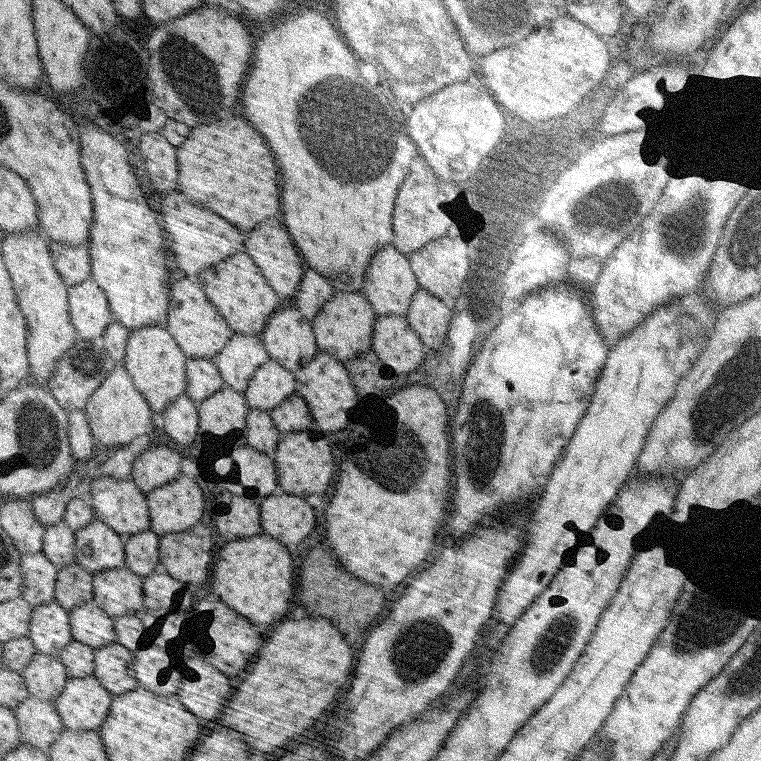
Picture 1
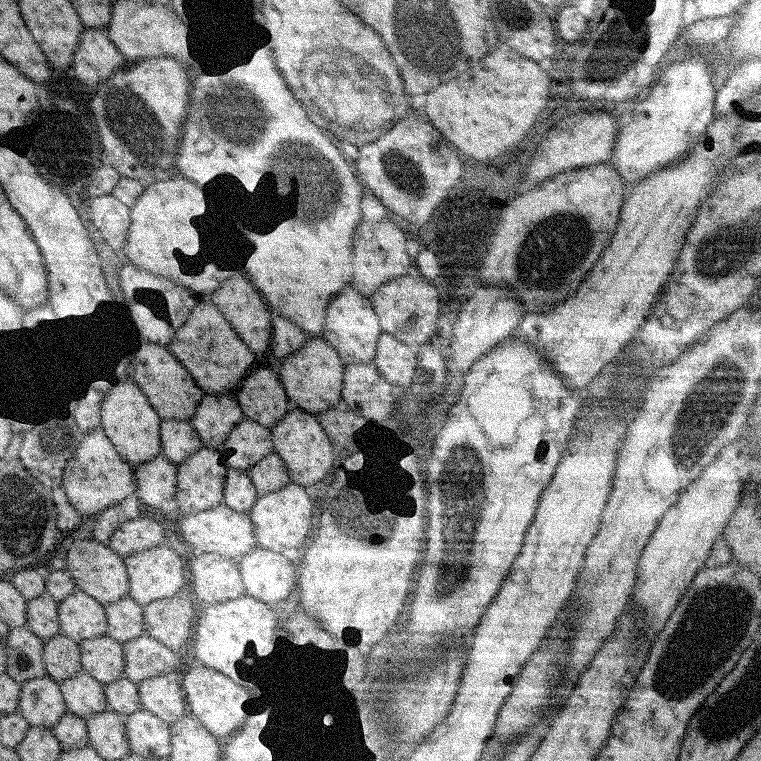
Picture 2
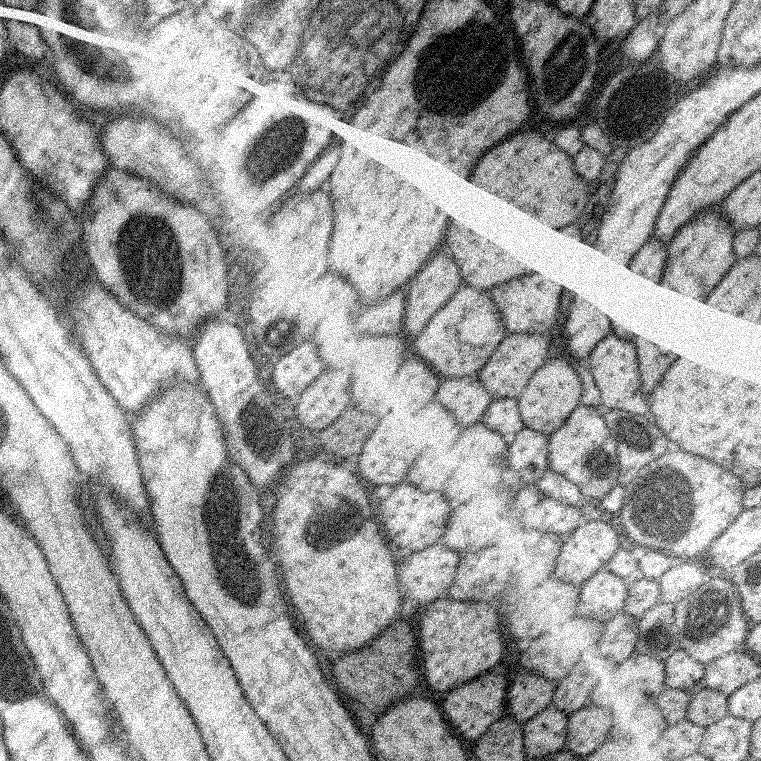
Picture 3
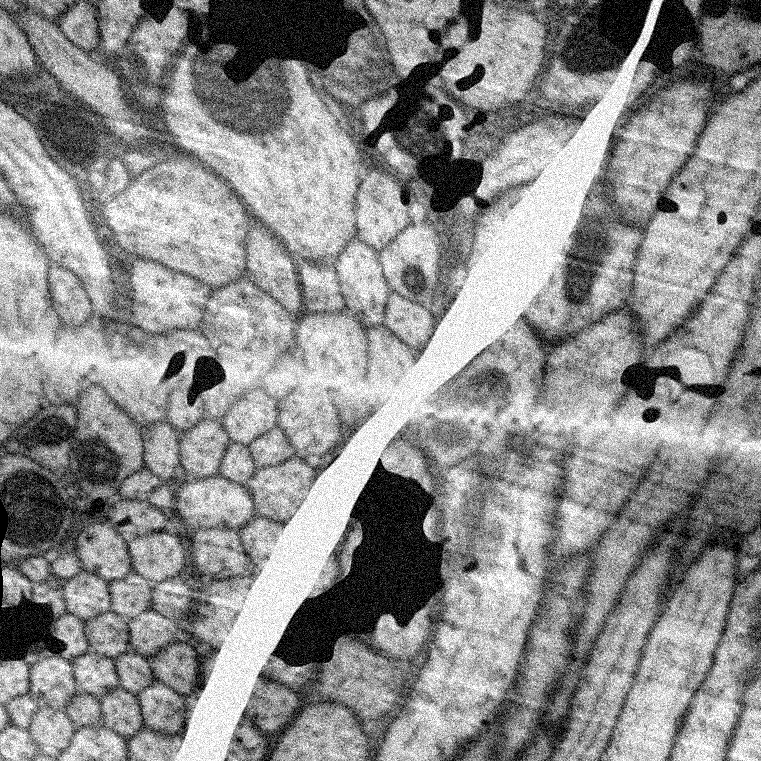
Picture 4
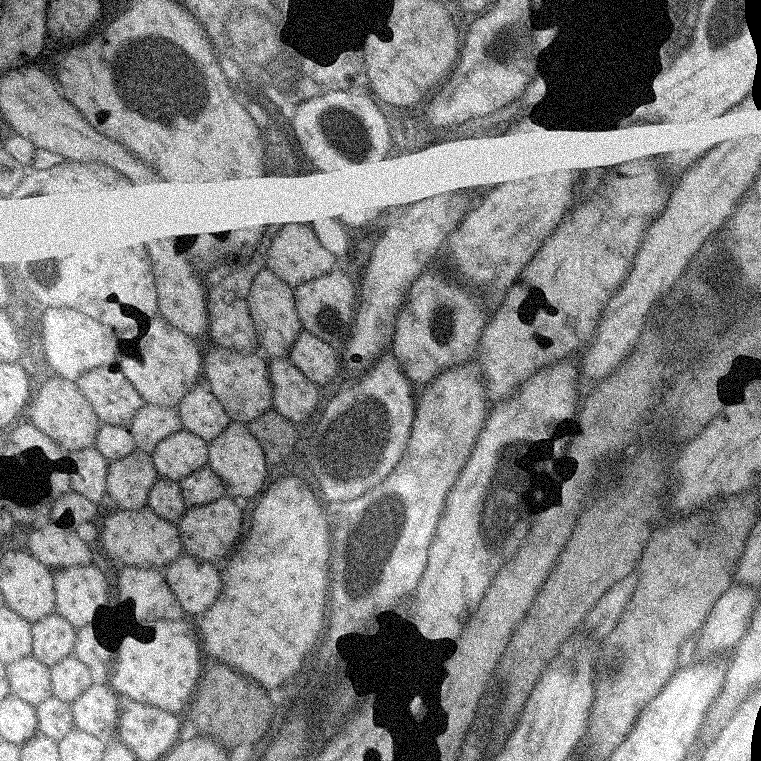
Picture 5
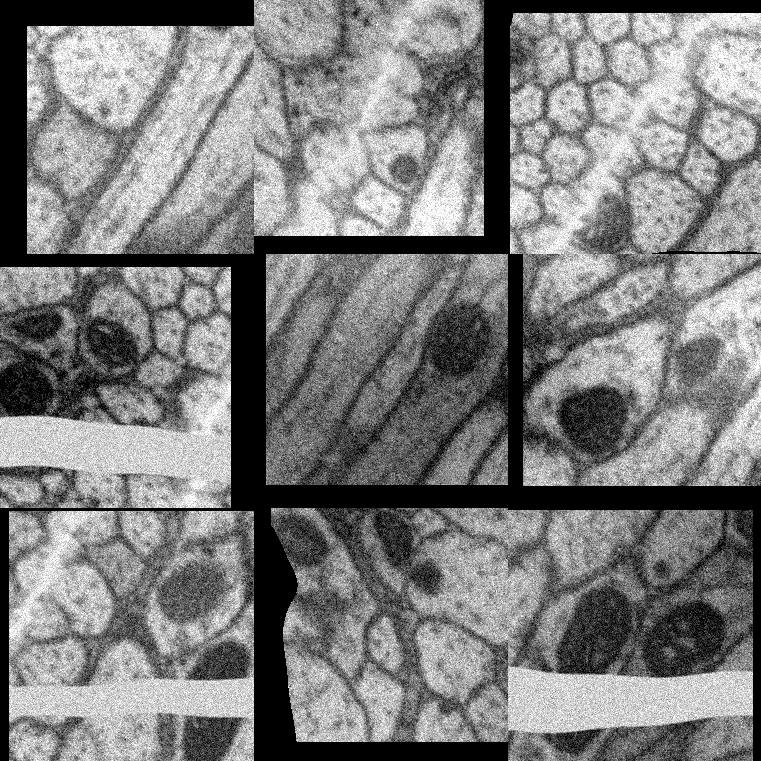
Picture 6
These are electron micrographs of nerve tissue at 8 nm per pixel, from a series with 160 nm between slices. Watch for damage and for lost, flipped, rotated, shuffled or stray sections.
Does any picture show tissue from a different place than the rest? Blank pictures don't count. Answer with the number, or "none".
none

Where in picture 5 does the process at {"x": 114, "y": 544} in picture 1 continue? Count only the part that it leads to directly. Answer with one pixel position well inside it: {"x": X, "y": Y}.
{"x": 7, "y": 637}

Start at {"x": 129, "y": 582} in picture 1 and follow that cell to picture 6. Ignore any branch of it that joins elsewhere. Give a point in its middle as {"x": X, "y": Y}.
{"x": 627, "y": 63}

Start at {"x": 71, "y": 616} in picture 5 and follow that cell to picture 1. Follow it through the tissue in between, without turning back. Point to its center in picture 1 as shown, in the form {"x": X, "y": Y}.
{"x": 175, "y": 507}

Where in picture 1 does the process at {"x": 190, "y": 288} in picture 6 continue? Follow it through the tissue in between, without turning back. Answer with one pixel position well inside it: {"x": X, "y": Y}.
{"x": 202, "y": 379}

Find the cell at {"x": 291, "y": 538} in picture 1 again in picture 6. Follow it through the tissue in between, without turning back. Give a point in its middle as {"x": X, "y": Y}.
{"x": 32, "y": 746}

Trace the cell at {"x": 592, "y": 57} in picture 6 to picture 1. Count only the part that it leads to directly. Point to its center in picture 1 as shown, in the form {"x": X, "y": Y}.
{"x": 73, "y": 585}

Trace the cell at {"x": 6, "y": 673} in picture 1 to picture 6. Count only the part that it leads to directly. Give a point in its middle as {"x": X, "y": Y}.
{"x": 525, "y": 170}

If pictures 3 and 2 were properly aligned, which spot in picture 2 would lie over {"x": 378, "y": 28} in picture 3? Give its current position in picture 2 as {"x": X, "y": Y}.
{"x": 312, "y": 63}

